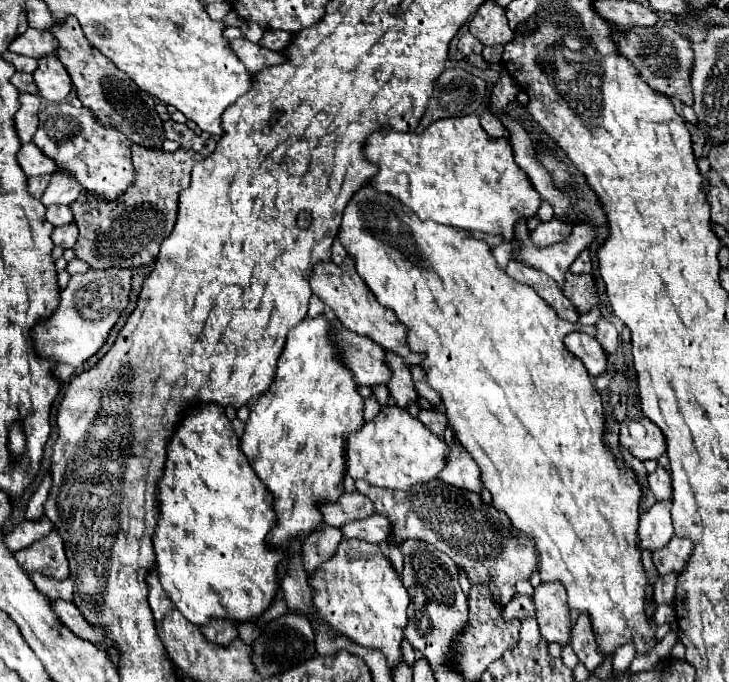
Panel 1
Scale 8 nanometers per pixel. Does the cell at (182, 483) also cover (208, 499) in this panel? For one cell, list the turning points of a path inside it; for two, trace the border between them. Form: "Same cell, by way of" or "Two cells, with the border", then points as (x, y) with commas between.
Same cell, by way of (195, 492)

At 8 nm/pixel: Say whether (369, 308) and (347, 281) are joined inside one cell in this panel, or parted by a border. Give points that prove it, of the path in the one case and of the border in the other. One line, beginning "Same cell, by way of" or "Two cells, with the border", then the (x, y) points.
Same cell, by way of (356, 296)

